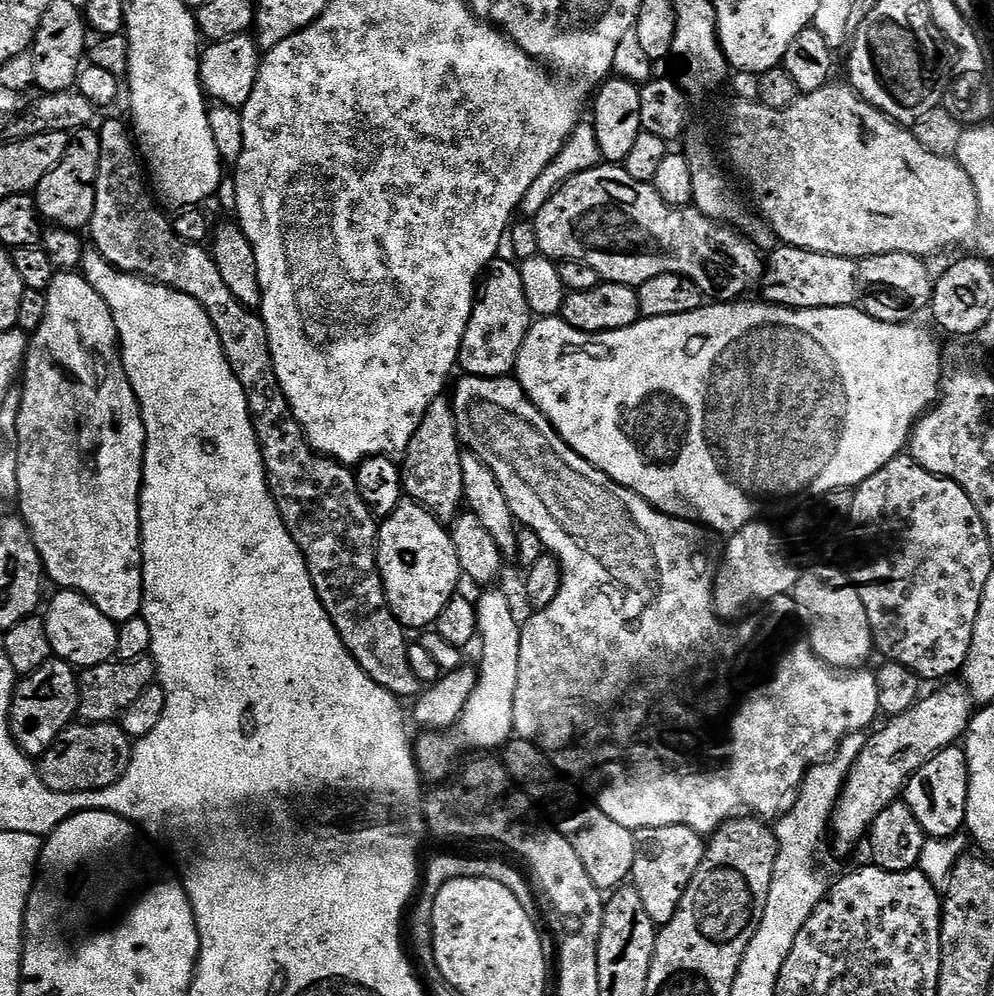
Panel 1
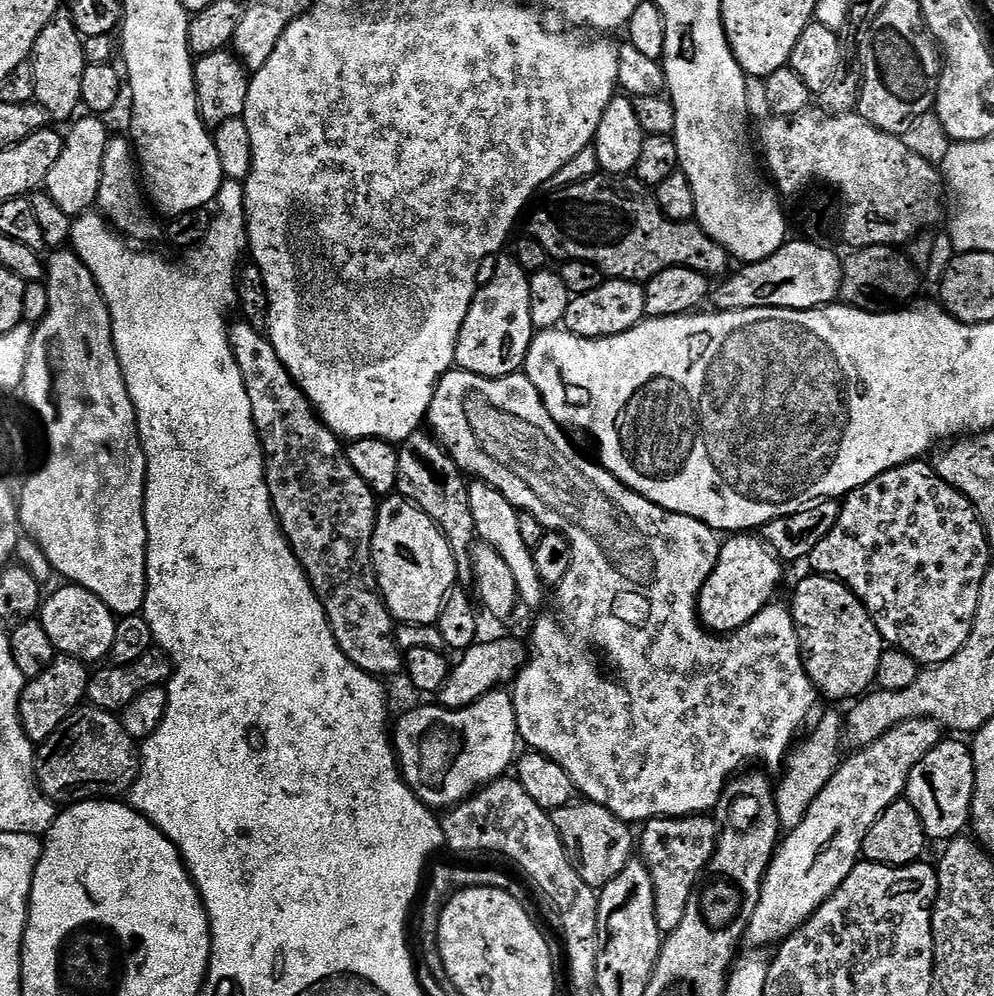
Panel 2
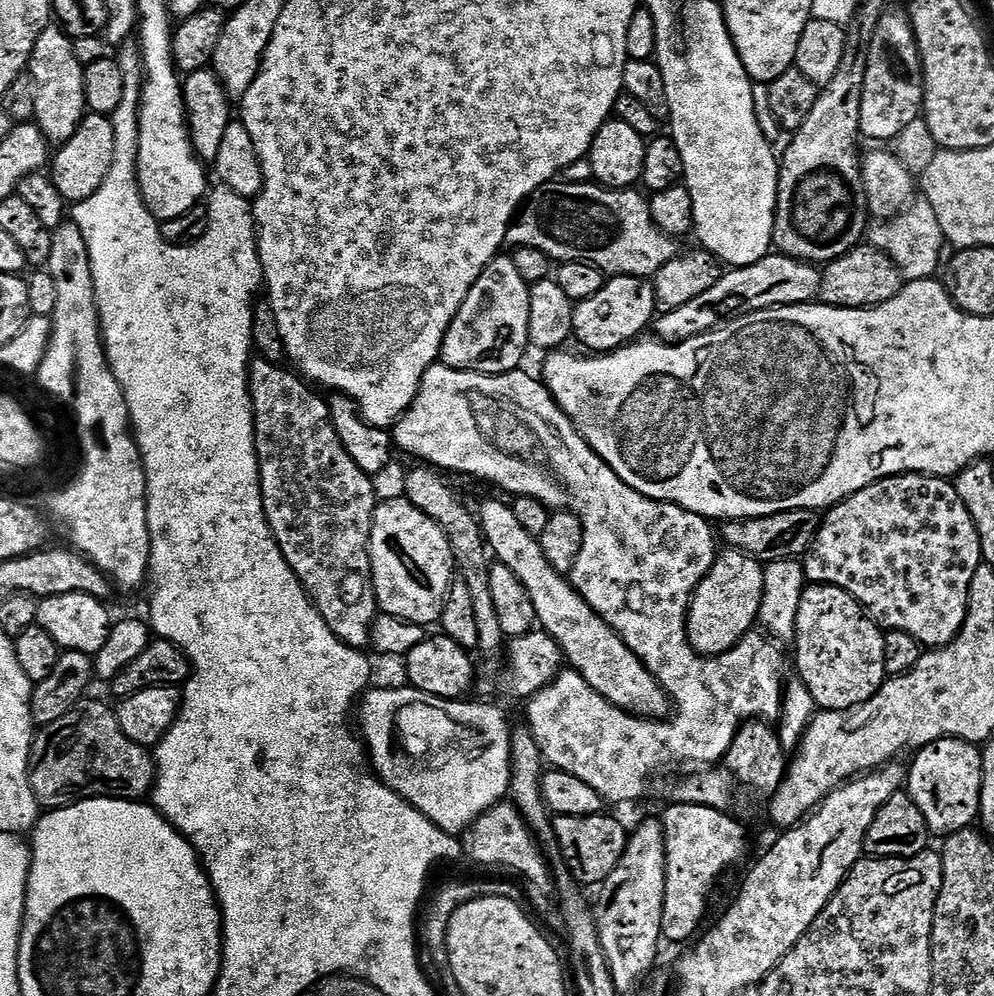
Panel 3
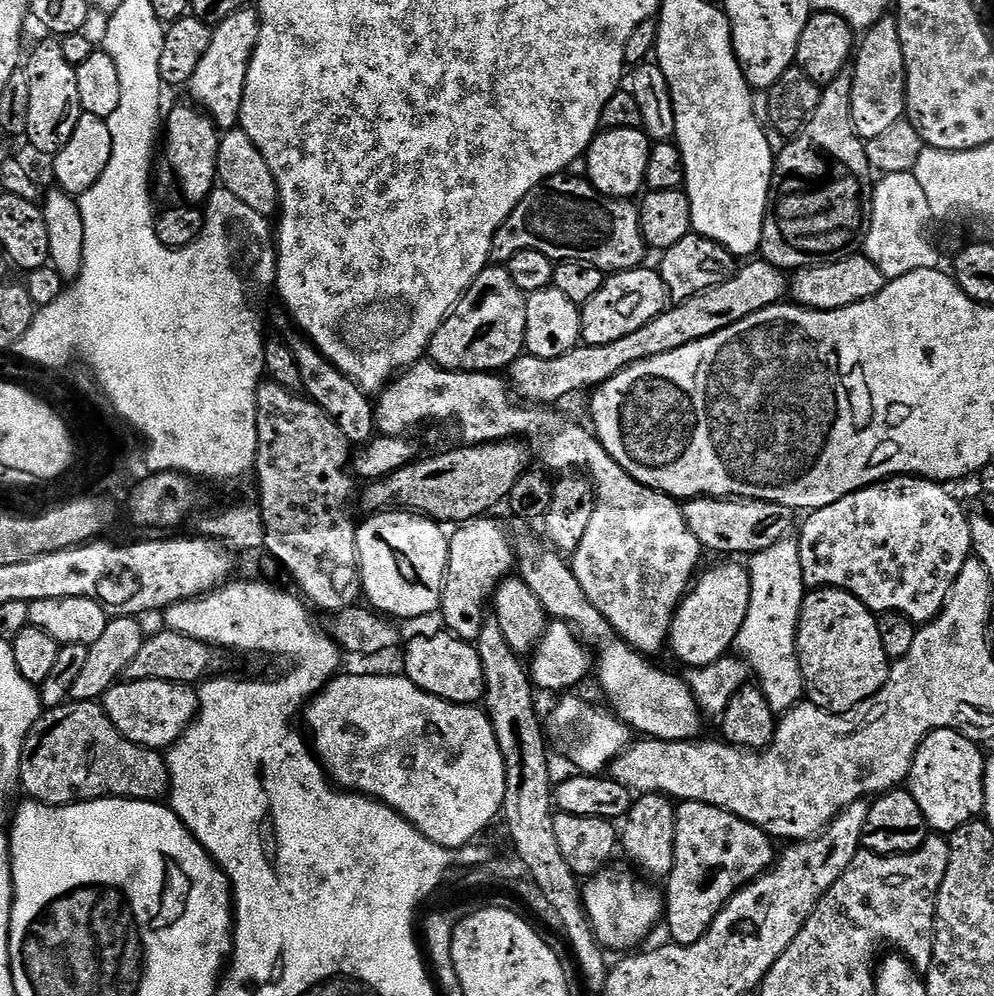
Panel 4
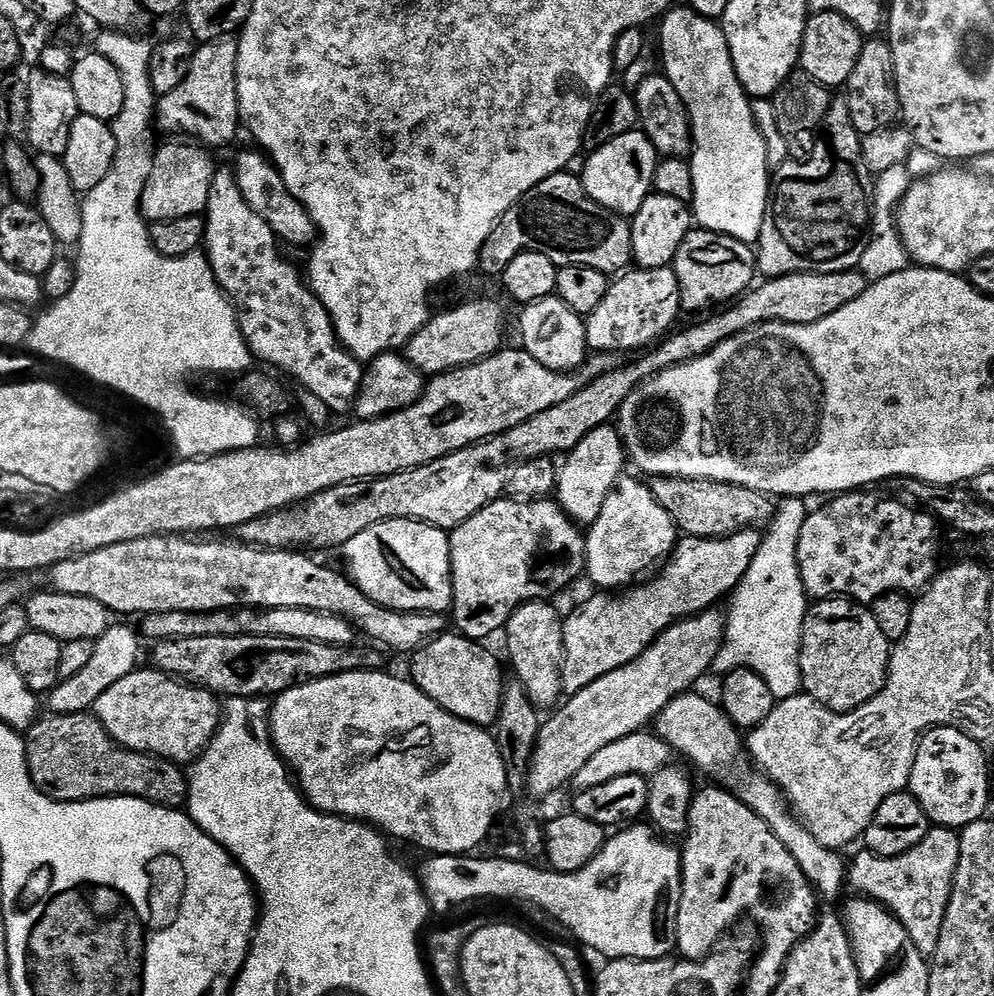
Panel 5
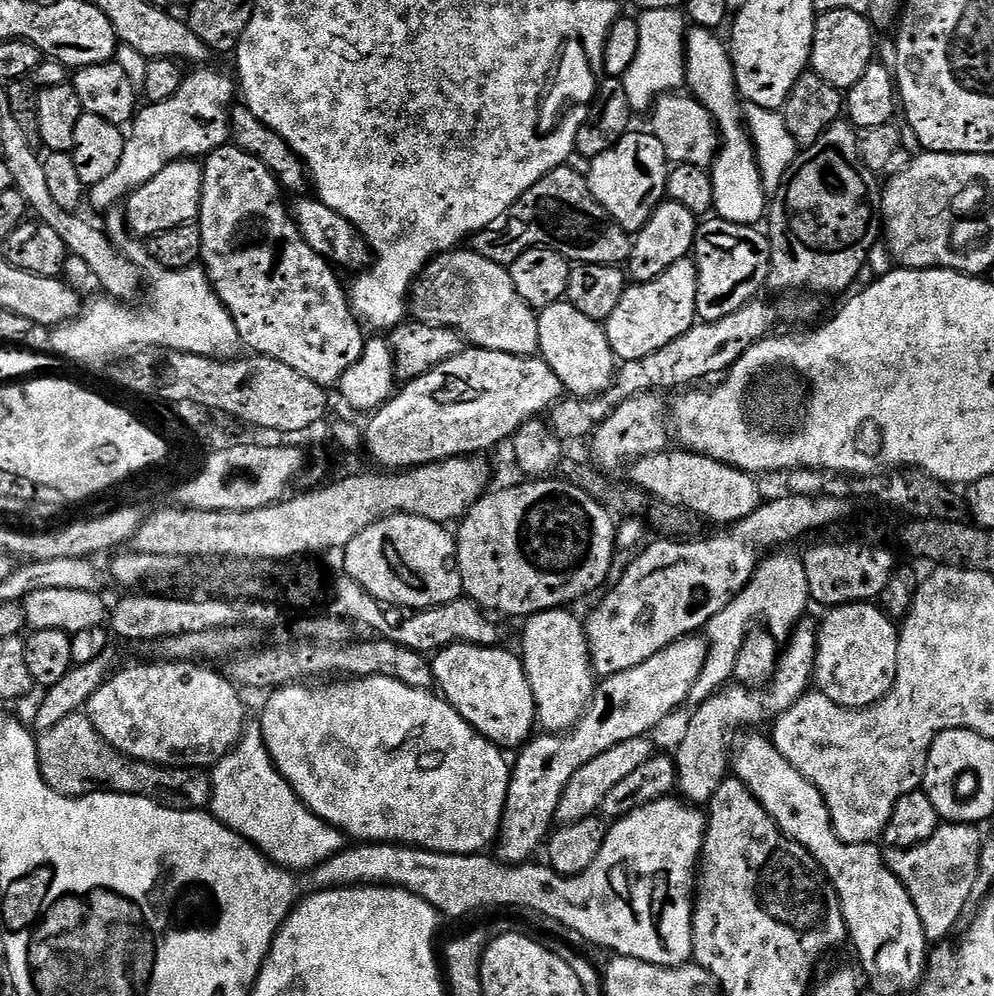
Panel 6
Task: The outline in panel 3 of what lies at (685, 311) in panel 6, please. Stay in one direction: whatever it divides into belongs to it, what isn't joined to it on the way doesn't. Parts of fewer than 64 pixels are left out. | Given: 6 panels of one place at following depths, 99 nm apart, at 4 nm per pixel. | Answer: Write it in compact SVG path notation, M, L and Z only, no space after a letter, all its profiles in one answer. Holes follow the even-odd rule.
M613 276L594 294L594 298L586 298L579 301L572 309L572 336L581 344L581 349L592 354L603 354L614 352L618 348L623 348L626 344L631 344L641 335L640 331L644 327L653 323L657 315L656 289L647 279L638 276Z

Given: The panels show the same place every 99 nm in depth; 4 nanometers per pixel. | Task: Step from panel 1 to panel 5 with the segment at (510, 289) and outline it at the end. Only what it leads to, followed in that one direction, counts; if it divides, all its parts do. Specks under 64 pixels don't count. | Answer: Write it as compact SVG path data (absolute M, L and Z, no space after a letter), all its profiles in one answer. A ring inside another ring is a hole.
M472 300L469 304L460 304L457 308L450 309L449 312L439 312L437 311L429 318L426 326L422 326L422 330L418 330L418 334L414 334L414 338L410 338L410 342L402 349L405 360L408 360L425 377L441 376L444 372L453 372L456 368L477 364L480 360L485 360L487 356L501 351L502 345L505 343L505 341L503 342L504 308L498 301Z

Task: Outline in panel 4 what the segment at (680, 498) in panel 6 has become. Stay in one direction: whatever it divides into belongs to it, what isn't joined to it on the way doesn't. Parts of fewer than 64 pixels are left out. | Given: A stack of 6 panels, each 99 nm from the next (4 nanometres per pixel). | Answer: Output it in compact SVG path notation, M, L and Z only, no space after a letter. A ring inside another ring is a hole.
M698 496L694 500L683 501L686 526L690 526L690 534L698 538L701 549L712 552L725 552L728 558L748 558L760 551L769 550L779 540L785 539L792 528L793 509L761 500L737 500L735 498L721 498L718 496Z

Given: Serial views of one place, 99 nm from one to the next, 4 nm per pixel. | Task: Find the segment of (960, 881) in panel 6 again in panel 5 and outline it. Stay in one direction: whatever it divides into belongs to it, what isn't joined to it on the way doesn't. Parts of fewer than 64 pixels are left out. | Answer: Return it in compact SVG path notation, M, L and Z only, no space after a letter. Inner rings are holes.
M932 826L926 836L900 856L877 856L875 852L861 850L846 872L846 880L853 893L877 904L884 905L892 915L906 926L914 946L925 958L931 958L938 950L938 938L942 934L942 922L946 918L946 906L954 886L954 874L960 857L960 833L955 828Z

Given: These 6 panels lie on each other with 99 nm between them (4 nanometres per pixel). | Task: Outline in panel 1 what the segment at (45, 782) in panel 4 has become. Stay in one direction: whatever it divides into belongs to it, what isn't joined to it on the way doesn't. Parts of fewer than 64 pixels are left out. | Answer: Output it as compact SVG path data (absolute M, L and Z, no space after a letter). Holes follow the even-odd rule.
M76 722L65 728L39 757L38 771L42 782L55 792L99 792L118 782L132 757L132 745L133 741L119 723Z

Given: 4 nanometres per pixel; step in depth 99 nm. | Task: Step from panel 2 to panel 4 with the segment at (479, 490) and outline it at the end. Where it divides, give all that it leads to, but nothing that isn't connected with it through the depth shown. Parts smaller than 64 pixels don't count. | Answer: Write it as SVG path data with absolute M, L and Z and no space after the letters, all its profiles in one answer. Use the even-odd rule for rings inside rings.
M534 540L515 541L514 556L518 561L519 579L534 590L538 602L542 602L552 620L569 624L585 645L604 644L600 656L598 652L594 660L594 676L600 679L600 688L608 695L616 719L644 738L695 741L701 735L702 713L687 683L672 672L655 668L649 657L631 648L623 638L612 640L612 625L590 602L583 584L572 573L571 563L561 553L541 544Z

